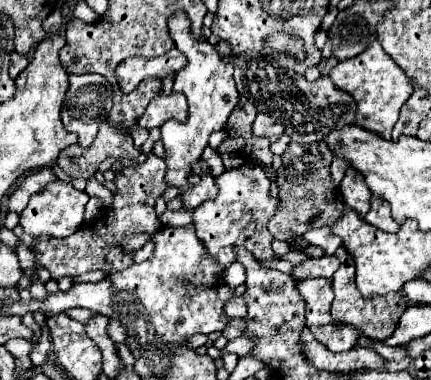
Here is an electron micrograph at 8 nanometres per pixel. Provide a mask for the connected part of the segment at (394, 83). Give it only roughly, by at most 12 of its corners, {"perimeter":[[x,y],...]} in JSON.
{"perimeter":[[377,40],[329,72],[355,124],[391,138],[411,78]]}

